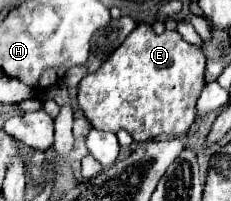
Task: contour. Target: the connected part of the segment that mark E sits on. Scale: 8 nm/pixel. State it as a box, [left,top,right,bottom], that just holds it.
[78,24,206,142]

